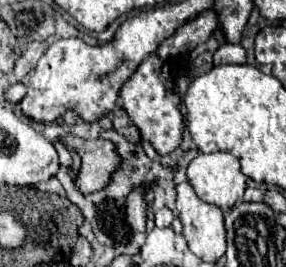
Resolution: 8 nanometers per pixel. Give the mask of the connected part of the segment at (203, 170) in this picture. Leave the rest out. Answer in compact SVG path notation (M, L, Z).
M229 152L199 154L187 166L189 182L199 200L229 210L247 188L247 176L241 172L239 160Z

